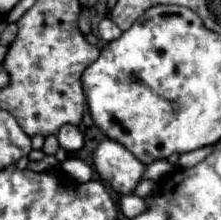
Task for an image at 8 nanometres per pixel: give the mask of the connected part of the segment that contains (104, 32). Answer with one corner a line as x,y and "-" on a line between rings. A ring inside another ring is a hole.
105,17
101,23
99,23
99,37
103,39
103,41
113,41
113,39
117,39
121,35
121,29
109,19
109,17

